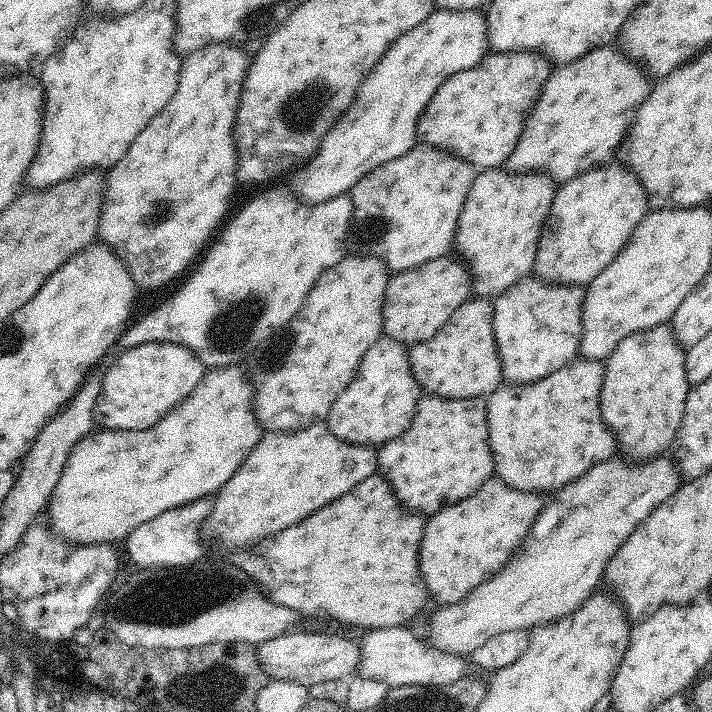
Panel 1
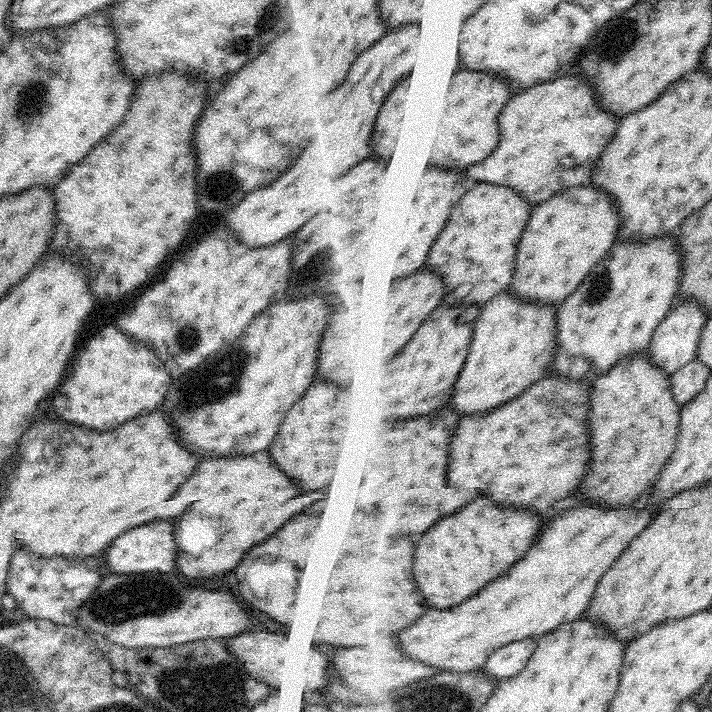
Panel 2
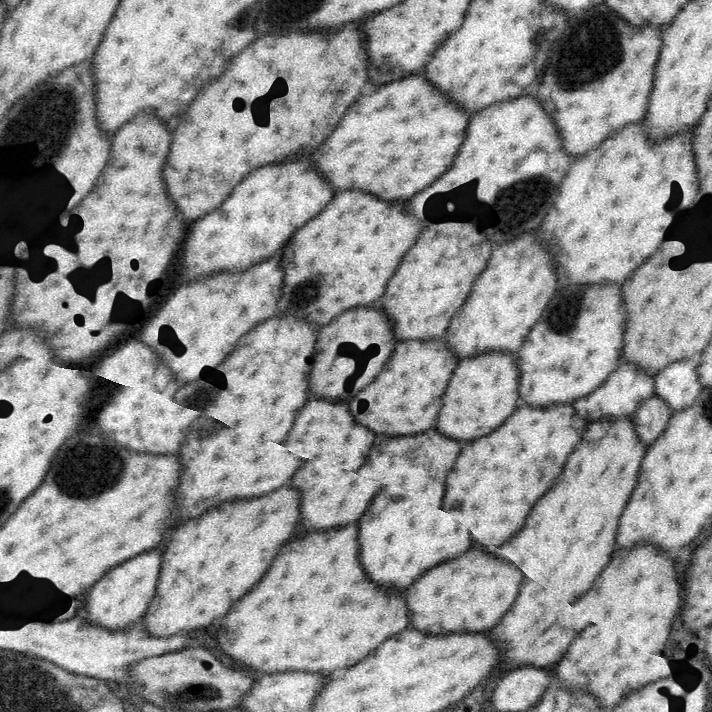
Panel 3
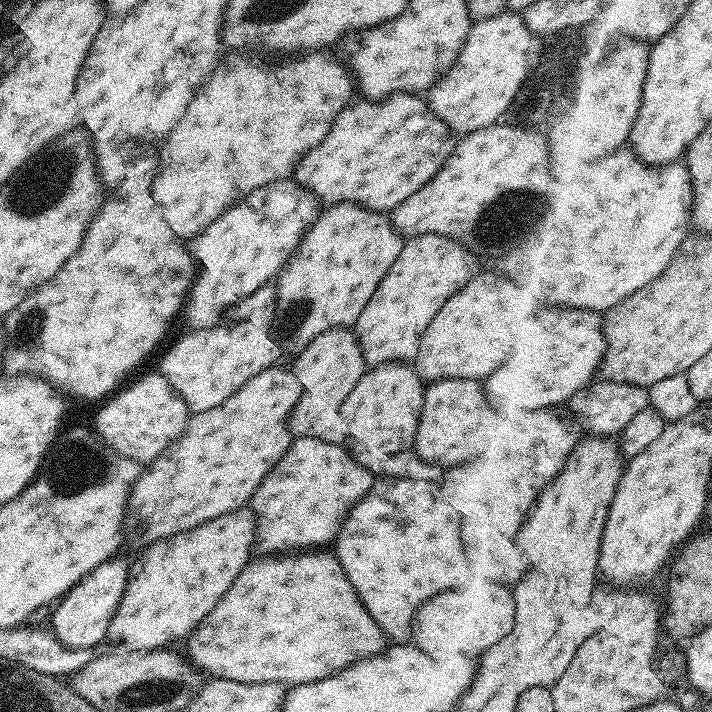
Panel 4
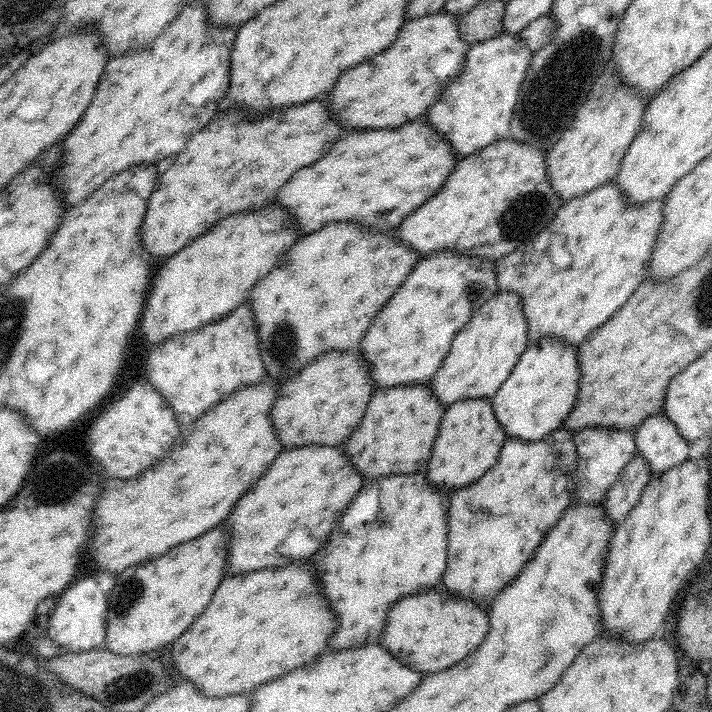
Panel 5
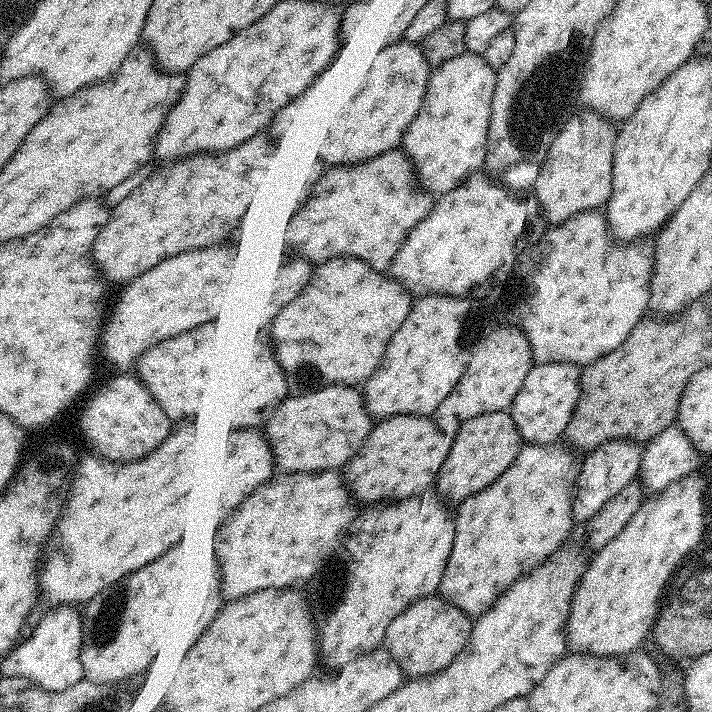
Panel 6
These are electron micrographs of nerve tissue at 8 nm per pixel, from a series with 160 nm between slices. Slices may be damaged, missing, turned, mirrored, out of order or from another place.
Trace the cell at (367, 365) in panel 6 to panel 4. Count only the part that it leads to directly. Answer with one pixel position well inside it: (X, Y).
(332, 276)

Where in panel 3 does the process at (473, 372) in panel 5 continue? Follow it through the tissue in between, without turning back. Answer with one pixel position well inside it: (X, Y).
(507, 301)

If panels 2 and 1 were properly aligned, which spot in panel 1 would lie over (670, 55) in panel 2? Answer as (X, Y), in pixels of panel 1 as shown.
(676, 50)

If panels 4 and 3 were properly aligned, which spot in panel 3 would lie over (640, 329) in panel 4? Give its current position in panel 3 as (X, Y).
(631, 331)

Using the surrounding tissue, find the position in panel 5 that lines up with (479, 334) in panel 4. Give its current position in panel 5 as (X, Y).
(508, 332)

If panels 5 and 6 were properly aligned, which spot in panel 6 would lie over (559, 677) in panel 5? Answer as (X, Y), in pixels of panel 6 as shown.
(549, 665)

